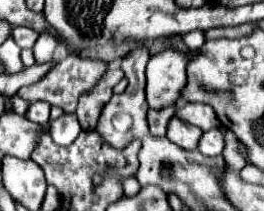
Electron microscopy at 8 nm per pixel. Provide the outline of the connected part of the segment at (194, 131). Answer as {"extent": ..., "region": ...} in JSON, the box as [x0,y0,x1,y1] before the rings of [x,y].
{"extent":[167,116,203,150],"region":[[[173,116],[173,118],[171,118],[171,124],[167,126],[167,138],[169,138],[171,142],[175,142],[177,146],[185,148],[185,150],[197,148],[201,134],[203,134],[203,132],[201,132],[197,126],[193,126],[193,124],[185,122],[185,120],[179,120],[177,116]]]}

